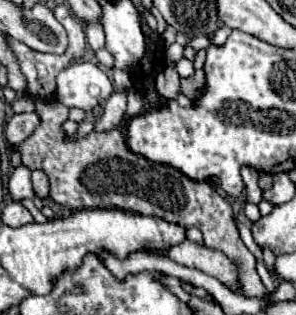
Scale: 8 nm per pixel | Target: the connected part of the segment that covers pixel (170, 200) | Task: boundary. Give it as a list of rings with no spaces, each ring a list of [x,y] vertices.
[[[34,99],[36,113],[42,123],[36,131],[20,143],[22,163],[30,169],[42,169],[50,177],[50,197],[70,209],[82,207],[122,207],[124,211],[138,211],[142,215],[162,215],[182,225],[194,225],[204,235],[204,245],[216,251],[222,251],[238,267],[240,291],[246,297],[268,297],[258,271],[256,259],[242,243],[232,205],[220,197],[208,183],[194,181],[182,175],[178,169],[152,163],[142,155],[136,155],[128,149],[126,137],[120,129],[108,133],[92,131],[80,141],[66,141],[62,133],[62,123],[68,119],[68,107],[58,101]]]

